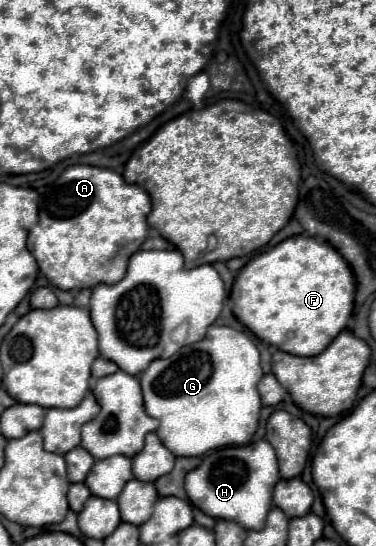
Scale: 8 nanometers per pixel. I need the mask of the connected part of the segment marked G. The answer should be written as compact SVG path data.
M212 324L204 340L184 346L168 360L154 360L138 378L146 412L160 420L156 434L162 444L174 456L202 456L214 448L250 442L262 408L258 394L262 376L254 342L244 332Z

